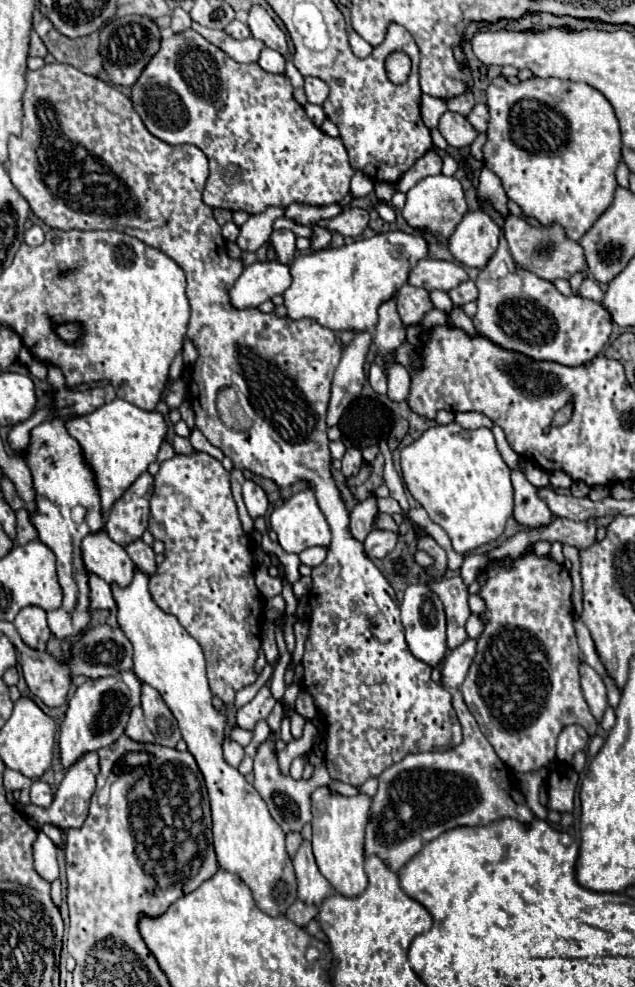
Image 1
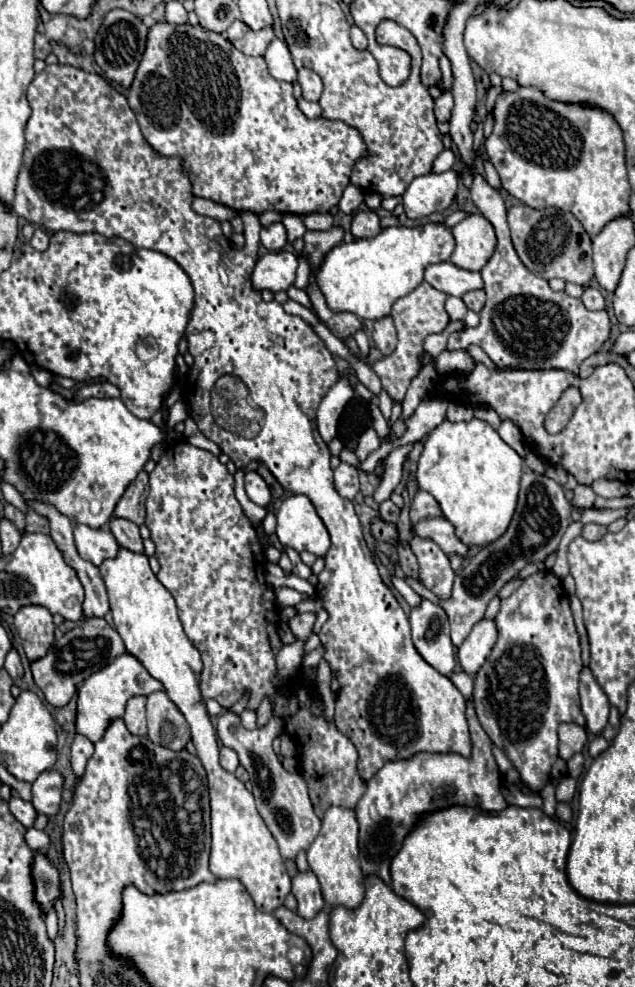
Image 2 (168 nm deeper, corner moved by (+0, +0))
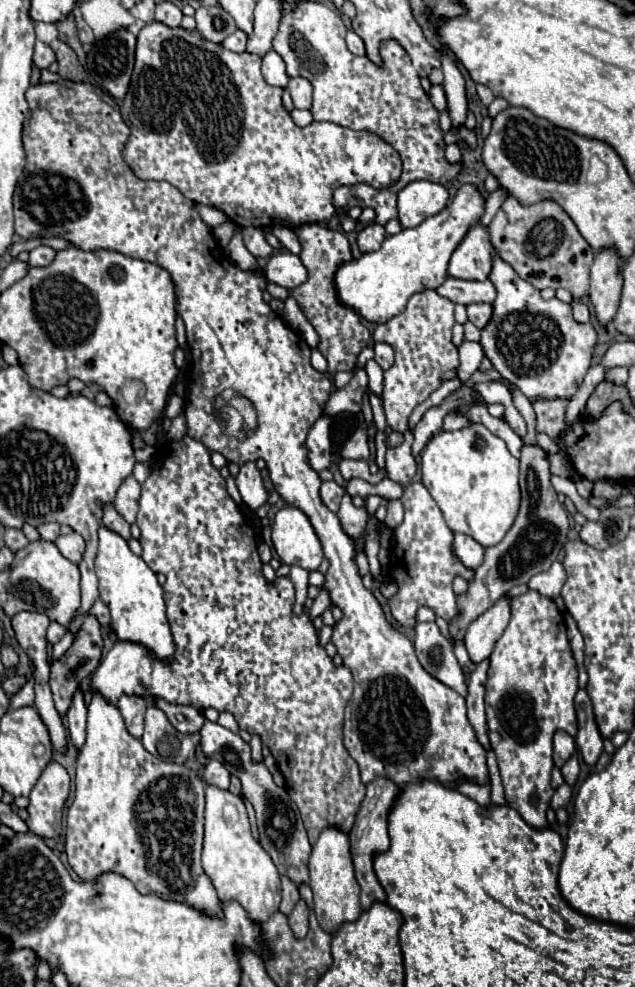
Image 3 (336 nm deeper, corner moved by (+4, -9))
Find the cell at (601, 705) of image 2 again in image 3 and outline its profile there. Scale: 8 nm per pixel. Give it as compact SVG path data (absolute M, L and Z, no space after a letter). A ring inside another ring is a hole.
M583 687L575 695L575 709L577 709L577 721L579 721L579 731L575 735L575 743L577 743L579 751L583 753L585 763L593 765L603 751L603 737L595 723L591 699Z

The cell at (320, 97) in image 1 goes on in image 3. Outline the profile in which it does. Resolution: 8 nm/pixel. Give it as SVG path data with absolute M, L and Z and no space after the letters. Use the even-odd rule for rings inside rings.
M293 77L293 79L289 79L287 91L291 93L293 105L295 105L297 109L309 109L309 107L311 107L313 87L311 87L311 83L309 83L307 79L303 79L303 77Z

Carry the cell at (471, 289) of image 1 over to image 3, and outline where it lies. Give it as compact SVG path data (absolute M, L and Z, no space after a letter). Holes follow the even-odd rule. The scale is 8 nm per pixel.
M471 303L467 305L467 313L469 313L469 321L483 329L483 325L487 325L487 317L491 317L491 305L489 303Z

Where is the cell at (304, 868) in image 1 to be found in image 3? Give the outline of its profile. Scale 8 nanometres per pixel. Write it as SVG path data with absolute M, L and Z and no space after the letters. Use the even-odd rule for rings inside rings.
M299 899L299 903L295 905L293 913L289 915L289 925L295 933L295 937L305 937L307 929L309 929L309 907L303 899Z

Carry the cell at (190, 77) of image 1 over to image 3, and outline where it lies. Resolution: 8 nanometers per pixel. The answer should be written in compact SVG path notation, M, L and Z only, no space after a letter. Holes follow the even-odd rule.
M153 21L149 25L145 25L141 29L141 33L137 35L137 55L135 57L137 57L137 61L135 61L135 69L131 75L131 87L129 87L129 91L121 103L121 115L123 115L125 123L131 127L131 137L129 137L125 151L123 151L127 165L133 169L133 173L139 179L167 181L173 187L177 187L187 199L191 199L199 205L217 207L239 227L267 227L267 225L277 227L277 225L281 225L281 227L297 229L299 225L305 225L305 223L329 221L335 215L333 191L337 187L367 183L367 185L373 185L375 189L383 189L383 187L393 185L401 175L399 153L389 143L385 143L383 139L379 139L373 133L353 131L353 129L339 127L335 123L317 123L317 121L313 121L309 127L297 127L293 123L289 111L285 111L285 107L281 103L283 89L265 83L265 79L261 75L261 59L255 55L233 53L233 51L223 49L223 45L217 45L217 43L203 39L197 31L185 31L181 27L171 29L159 21Z

